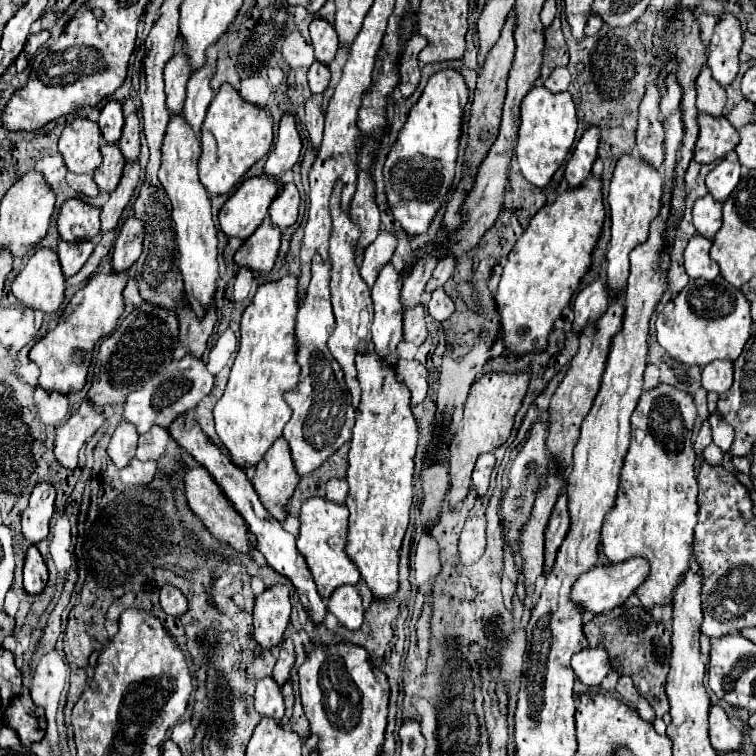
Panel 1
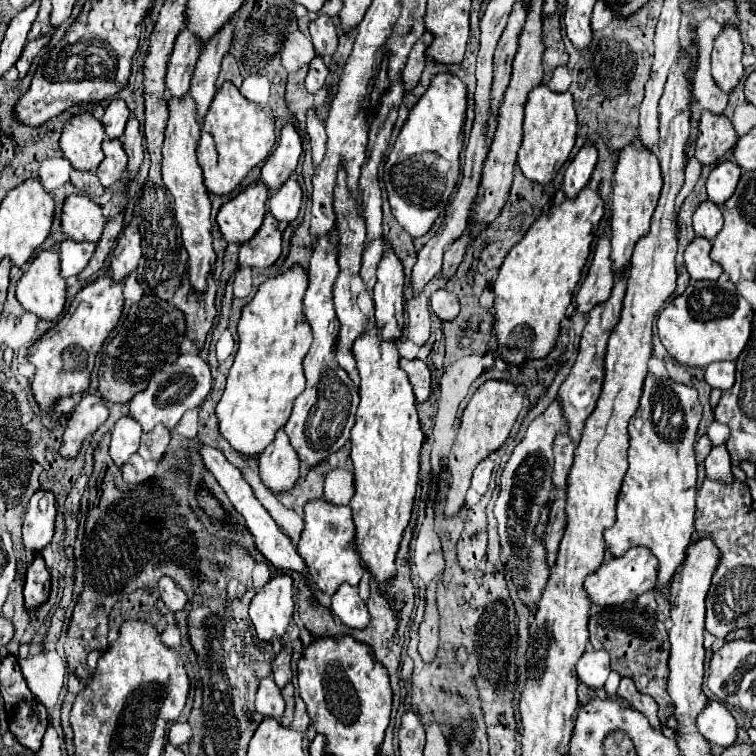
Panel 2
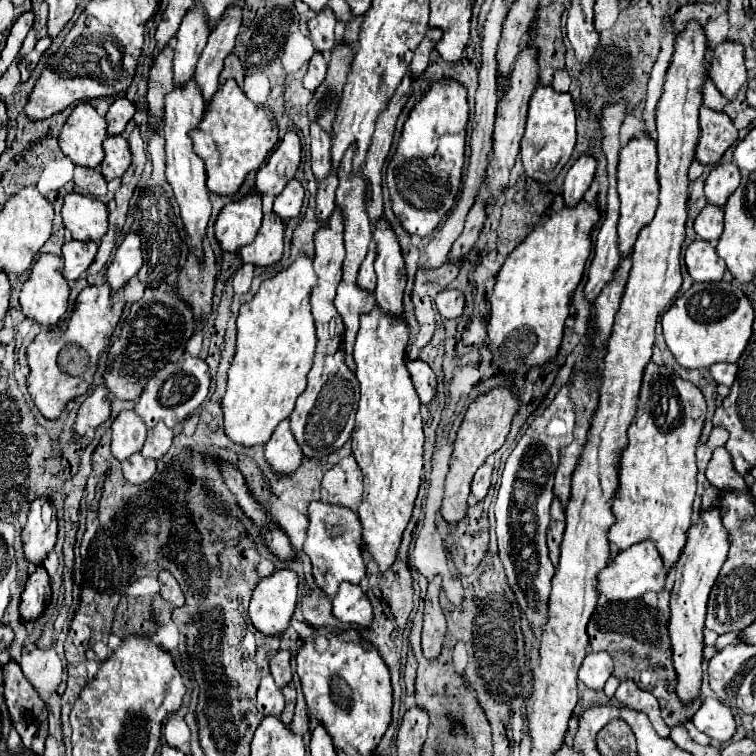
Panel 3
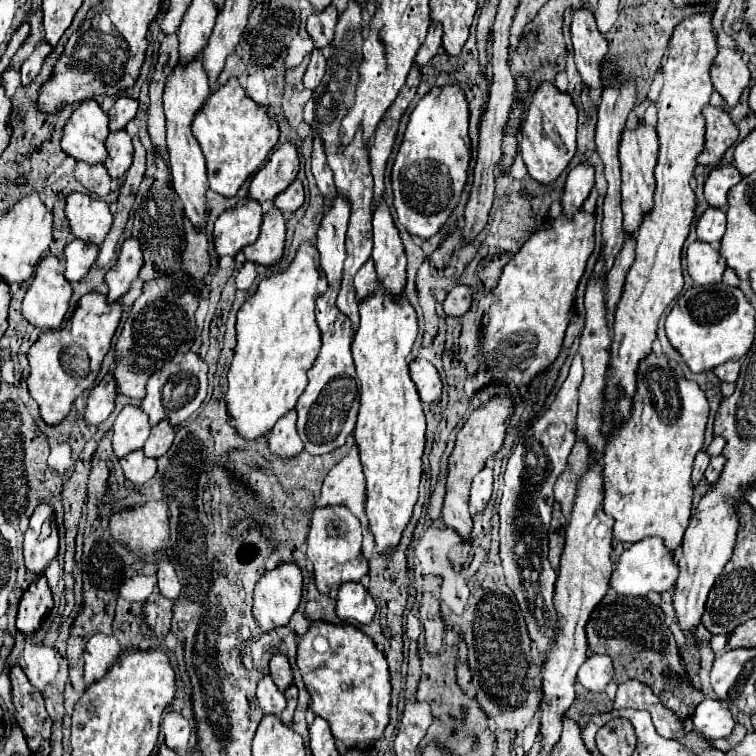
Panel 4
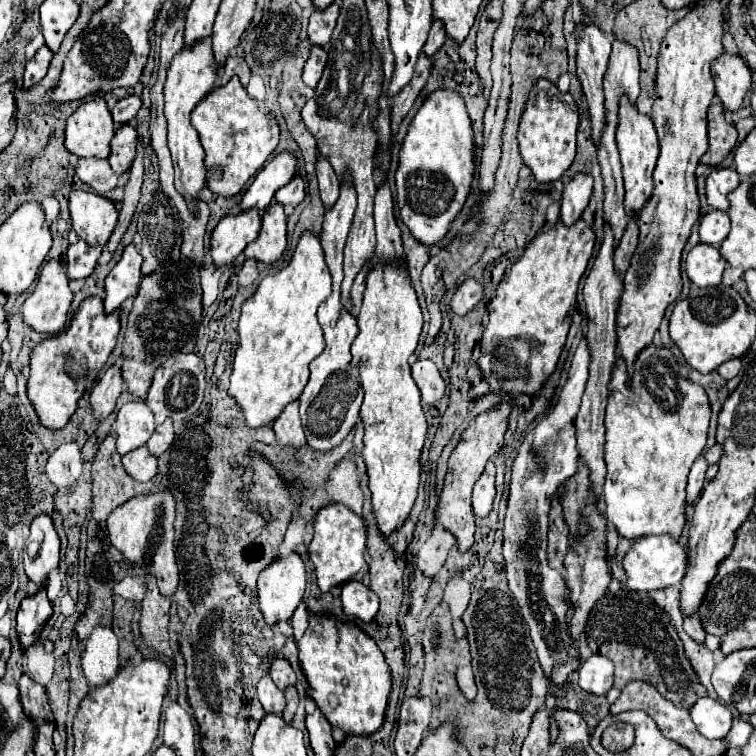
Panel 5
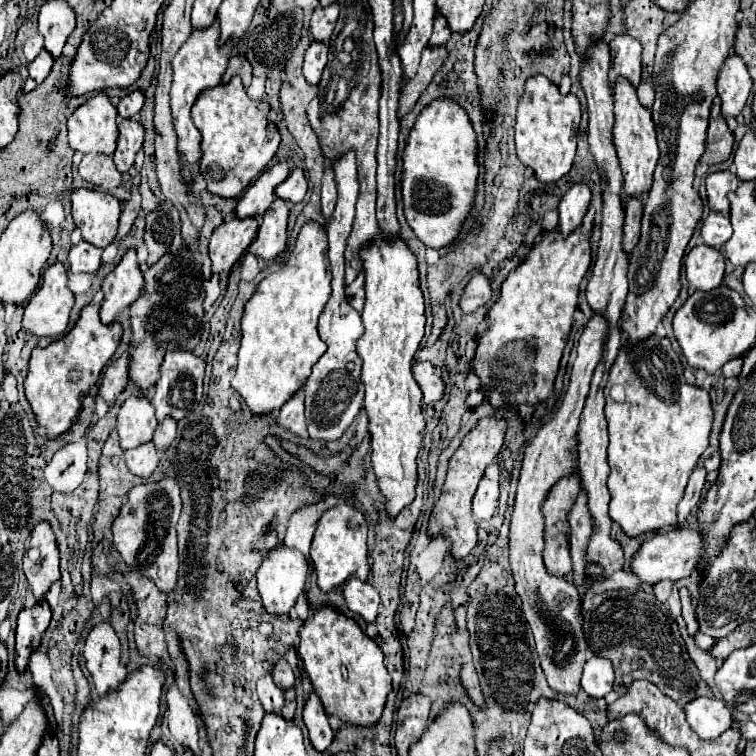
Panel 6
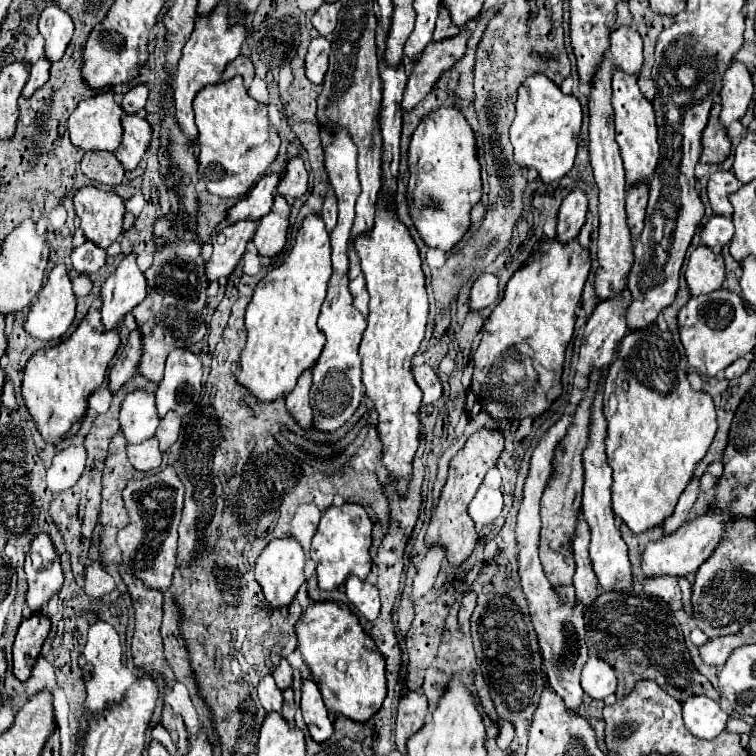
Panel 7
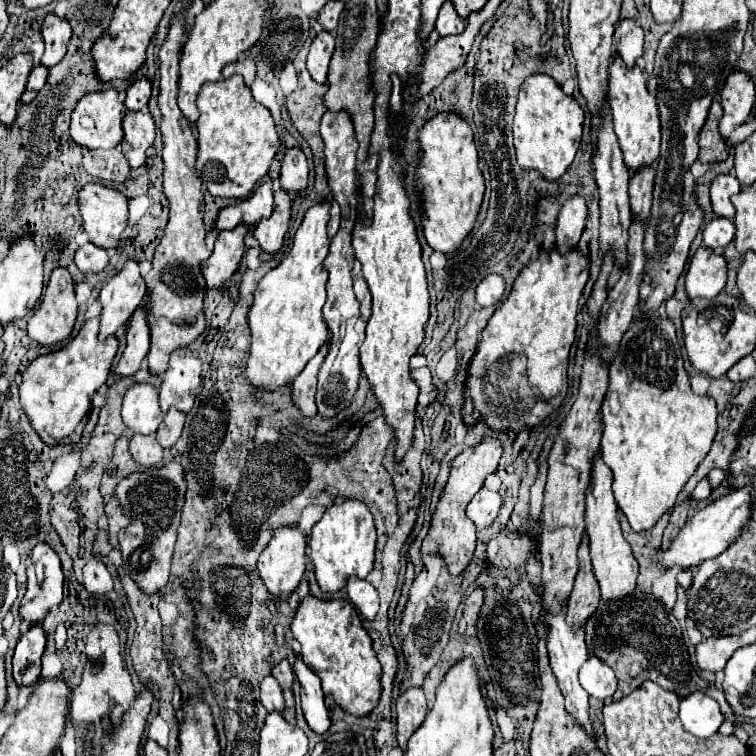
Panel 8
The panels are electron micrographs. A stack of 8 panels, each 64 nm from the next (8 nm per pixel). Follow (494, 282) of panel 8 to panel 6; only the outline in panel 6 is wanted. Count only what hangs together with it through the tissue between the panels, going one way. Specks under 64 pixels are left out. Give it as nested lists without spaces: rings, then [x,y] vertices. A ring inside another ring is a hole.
[[[474,274],[472,280],[468,282],[462,300],[460,300],[460,308],[462,312],[476,312],[480,306],[488,304],[492,298],[492,280],[484,274]]]

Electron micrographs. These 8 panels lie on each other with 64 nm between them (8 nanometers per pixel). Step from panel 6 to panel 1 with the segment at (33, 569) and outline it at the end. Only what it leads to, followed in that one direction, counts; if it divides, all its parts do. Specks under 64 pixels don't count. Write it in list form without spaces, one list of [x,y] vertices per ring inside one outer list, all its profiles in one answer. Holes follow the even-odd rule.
[[[38,484],[30,494],[30,504],[22,512],[22,534],[28,544],[36,546],[50,534],[50,518],[54,514],[56,492],[50,484]]]

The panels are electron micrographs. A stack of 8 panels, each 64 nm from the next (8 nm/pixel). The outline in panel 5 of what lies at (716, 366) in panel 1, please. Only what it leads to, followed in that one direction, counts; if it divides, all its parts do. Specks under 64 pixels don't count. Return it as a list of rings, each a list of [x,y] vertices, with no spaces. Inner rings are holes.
[[[728,360],[728,362],[724,362],[724,364],[718,368],[718,374],[720,374],[722,378],[726,378],[726,380],[734,378],[738,372],[740,372],[740,360]]]

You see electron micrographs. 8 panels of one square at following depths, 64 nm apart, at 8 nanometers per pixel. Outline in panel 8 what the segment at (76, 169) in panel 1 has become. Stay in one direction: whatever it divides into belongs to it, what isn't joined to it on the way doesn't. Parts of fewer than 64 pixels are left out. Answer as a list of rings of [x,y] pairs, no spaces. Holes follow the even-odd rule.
[[[116,88],[100,90],[100,92],[90,92],[84,94],[82,100],[76,104],[72,112],[72,122],[70,122],[70,136],[76,144],[88,146],[88,148],[114,148],[122,140],[122,118],[126,114],[124,102],[118,98]]]

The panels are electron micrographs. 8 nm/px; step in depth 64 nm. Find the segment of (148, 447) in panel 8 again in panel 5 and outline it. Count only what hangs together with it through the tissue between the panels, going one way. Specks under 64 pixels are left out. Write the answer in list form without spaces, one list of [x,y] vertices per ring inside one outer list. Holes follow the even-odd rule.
[[[140,446],[140,448],[124,454],[122,464],[124,464],[126,472],[138,482],[148,482],[156,474],[156,456],[152,456],[148,452],[148,446]]]

